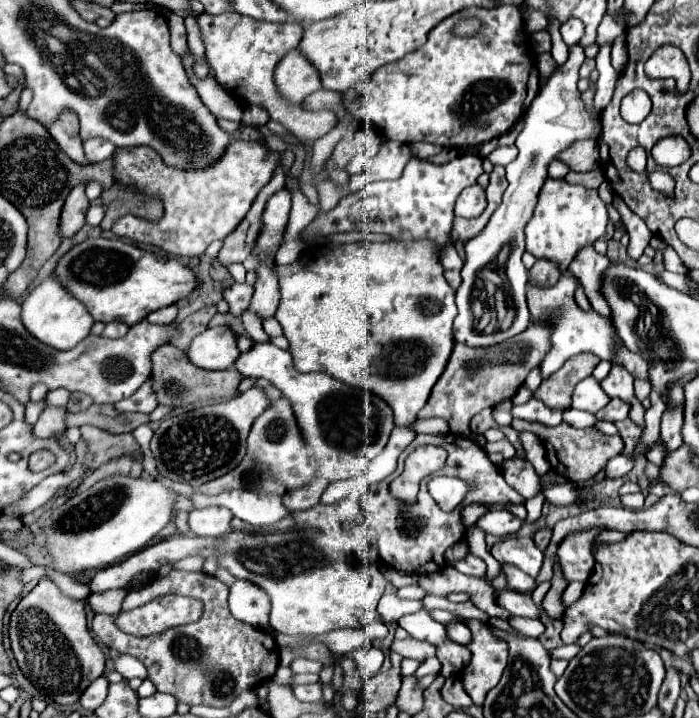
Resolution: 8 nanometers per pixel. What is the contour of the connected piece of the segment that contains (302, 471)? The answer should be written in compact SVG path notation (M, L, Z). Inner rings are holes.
M284 396L272 400L270 406L254 420L246 452L256 460L264 460L264 464L268 464L268 468L272 468L272 472L276 472L276 476L284 480L286 490L300 488L316 478L316 460L312 458L310 448L304 444L292 414L292 406Z

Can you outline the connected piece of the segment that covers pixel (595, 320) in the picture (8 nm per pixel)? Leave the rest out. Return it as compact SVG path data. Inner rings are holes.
M562 274L560 280L552 288L530 288L528 290L530 314L534 318L544 316L544 318L552 320L552 348L540 364L542 378L544 380L550 378L570 356L580 354L580 352L592 352L602 360L616 360L618 364L624 364L624 368L628 368L630 374L634 374L638 378L648 378L648 362L646 360L642 360L634 352L628 352L624 346L620 350L614 348L612 324L608 320L604 320L600 314L596 314L594 310L592 312L582 312L576 306L574 294L572 294L572 280L576 280L576 278L568 276L568 274Z

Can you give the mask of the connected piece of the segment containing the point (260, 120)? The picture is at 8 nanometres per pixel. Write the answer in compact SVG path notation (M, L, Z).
M254 104L254 106L248 106L248 110L244 110L244 118L242 118L242 124L256 124L256 126L264 126L268 122L268 112Z

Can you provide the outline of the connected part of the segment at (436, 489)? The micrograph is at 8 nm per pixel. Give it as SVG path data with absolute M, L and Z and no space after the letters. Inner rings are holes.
M436 476L428 482L430 496L438 502L438 506L450 512L464 500L468 492L468 482L462 482L456 477Z

